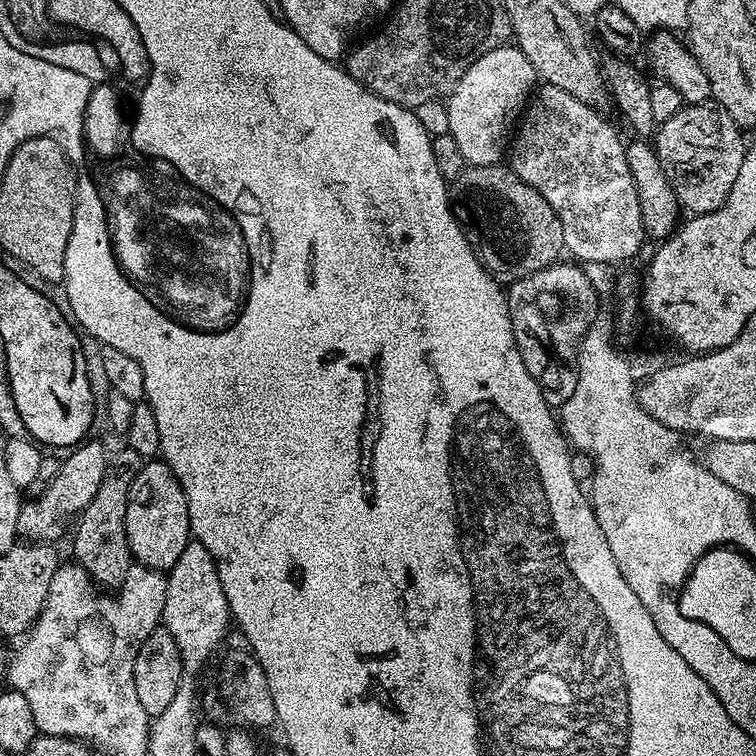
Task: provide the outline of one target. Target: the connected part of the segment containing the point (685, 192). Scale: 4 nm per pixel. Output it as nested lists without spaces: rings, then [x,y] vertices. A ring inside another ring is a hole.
[[[711,103],[689,104],[655,129],[654,147],[661,160],[662,170],[676,195],[679,207],[688,214],[701,216],[718,210],[738,178],[746,140],[740,136],[731,120]]]

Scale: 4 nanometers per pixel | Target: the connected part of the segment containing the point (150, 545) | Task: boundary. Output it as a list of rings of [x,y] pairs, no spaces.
[[[149,459],[134,478],[130,498],[126,502],[126,538],[133,561],[167,573],[181,557],[191,536],[186,494],[178,478],[163,459]]]

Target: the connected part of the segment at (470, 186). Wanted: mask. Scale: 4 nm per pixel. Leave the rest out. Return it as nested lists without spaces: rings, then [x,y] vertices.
[[[503,163],[465,167],[464,173],[451,181],[450,200],[452,213],[456,215],[470,246],[476,251],[476,257],[497,282],[521,280],[538,270],[549,268],[565,255],[562,222],[558,222],[558,214],[554,214],[550,202],[546,202],[546,198],[542,198],[534,186],[522,182],[522,178],[518,178],[518,174]]]

